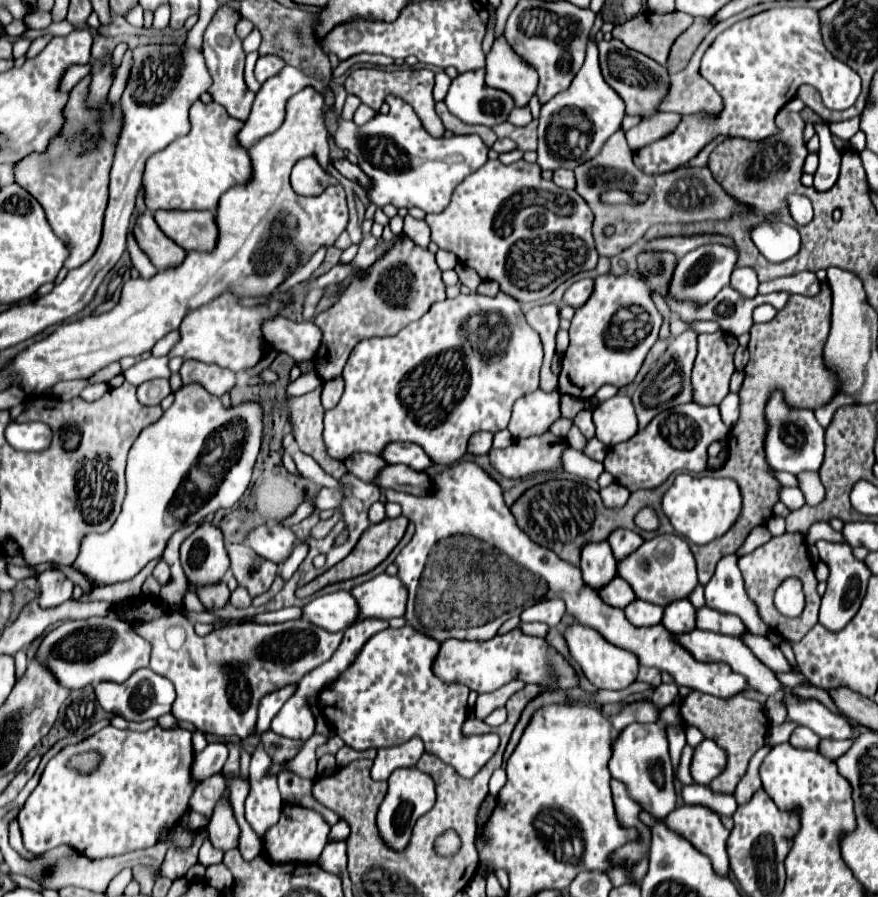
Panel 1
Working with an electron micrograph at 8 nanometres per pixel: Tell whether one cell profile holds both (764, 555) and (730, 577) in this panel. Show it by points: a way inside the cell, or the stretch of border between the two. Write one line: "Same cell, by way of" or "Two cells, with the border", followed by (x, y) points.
Two cells, with the border (738, 557), (738, 567), (744, 580), (745, 590), (750, 599), (756, 604), (759, 616), (770, 628)

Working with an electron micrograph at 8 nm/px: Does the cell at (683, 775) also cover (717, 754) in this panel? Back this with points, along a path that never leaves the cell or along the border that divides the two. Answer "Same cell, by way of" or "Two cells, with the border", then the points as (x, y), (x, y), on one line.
Two cells, with the border (694, 750), (690, 767), (691, 778), (693, 778), (694, 783)

